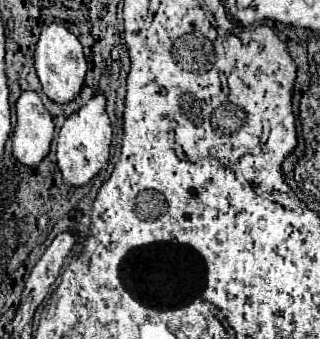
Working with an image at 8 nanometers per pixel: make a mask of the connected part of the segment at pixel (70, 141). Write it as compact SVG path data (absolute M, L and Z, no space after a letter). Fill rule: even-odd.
M94 93L94 97L84 107L80 107L64 121L58 133L56 157L64 181L74 187L86 185L108 161L110 141L112 141L112 127L110 127L110 117L106 113L106 97L102 93Z

